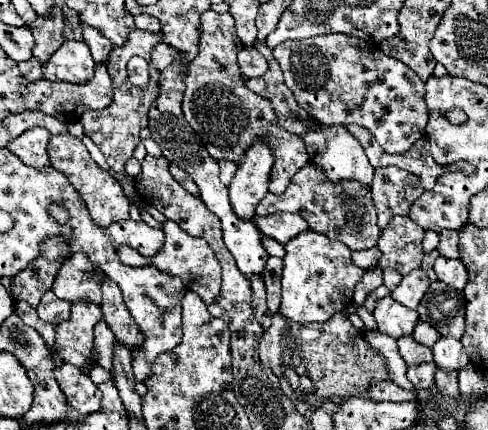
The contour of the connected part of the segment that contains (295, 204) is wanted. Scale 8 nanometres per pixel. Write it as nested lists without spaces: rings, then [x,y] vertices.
[[[310,162],[294,174],[284,194],[276,196],[268,192],[256,206],[254,216],[268,216],[276,212],[300,214],[308,222],[310,230],[320,232],[330,240],[340,240],[350,250],[368,250],[376,246],[380,238],[380,228],[376,224],[376,208],[372,206],[370,190],[366,186],[360,186],[360,182],[340,182],[340,186],[332,186],[324,172]]]

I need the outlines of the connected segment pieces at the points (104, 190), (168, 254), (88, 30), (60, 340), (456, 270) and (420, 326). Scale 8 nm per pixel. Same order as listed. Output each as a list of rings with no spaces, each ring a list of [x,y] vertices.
[[[70,134],[52,136],[50,144],[48,144],[48,154],[52,156],[52,166],[68,176],[68,180],[80,192],[80,196],[86,196],[86,204],[88,204],[90,216],[98,226],[110,226],[112,222],[130,220],[130,214],[128,214],[130,200],[126,198],[122,186],[118,184],[118,180],[114,176],[110,176],[106,170],[102,170],[90,158],[90,154],[88,154],[86,146],[80,142],[80,138],[70,136]]]
[[[172,220],[164,222],[164,234],[166,234],[164,248],[162,248],[162,252],[158,252],[158,256],[150,258],[150,262],[154,262],[156,268],[160,268],[160,270],[164,270],[172,276],[178,276],[186,284],[188,290],[196,292],[202,298],[204,304],[212,304],[218,298],[218,292],[220,292],[222,270],[220,270],[220,264],[218,264],[212,248],[208,246],[208,242],[204,238],[194,238],[194,236],[186,234]]]
[[[84,22],[80,26],[82,26],[82,38],[84,38],[84,42],[88,44],[88,48],[92,52],[94,62],[106,62],[108,54],[112,50],[112,42],[100,30],[96,30],[92,26],[86,26]]]
[[[88,300],[72,302],[68,320],[56,326],[56,348],[50,352],[56,364],[74,364],[78,368],[90,364],[92,336],[96,322],[102,320],[102,306]]]
[[[440,256],[434,262],[434,272],[442,282],[446,282],[458,290],[464,290],[464,286],[468,284],[468,270],[466,270],[464,262],[460,262],[460,260],[450,260],[450,258]]]
[[[420,320],[420,322],[416,324],[416,330],[414,330],[412,338],[414,338],[418,344],[422,344],[422,346],[432,348],[432,346],[438,342],[440,334],[438,334],[432,326],[428,326],[428,322],[422,322],[422,320]]]

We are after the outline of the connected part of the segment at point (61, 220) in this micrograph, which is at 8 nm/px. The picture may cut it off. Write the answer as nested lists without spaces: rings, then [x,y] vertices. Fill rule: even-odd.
[[[50,204],[48,212],[50,212],[50,216],[52,216],[58,224],[66,224],[66,222],[70,220],[70,212],[66,210],[64,204]]]

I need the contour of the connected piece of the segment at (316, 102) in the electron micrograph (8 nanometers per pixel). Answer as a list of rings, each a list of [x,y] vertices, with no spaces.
[[[324,34],[300,42],[282,42],[274,48],[286,86],[294,92],[296,102],[320,124],[360,124],[368,128],[388,154],[402,154],[425,135],[428,112],[424,106],[424,82],[404,62],[380,54],[374,44],[346,34]]]

